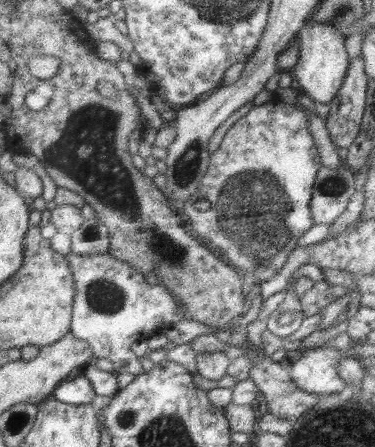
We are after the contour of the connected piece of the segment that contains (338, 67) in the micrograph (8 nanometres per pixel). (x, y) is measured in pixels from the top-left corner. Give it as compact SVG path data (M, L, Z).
M306 22L297 34L297 40L300 56L294 66L295 87L312 98L314 102L333 103L351 63L346 50L346 37L334 28L334 24Z

